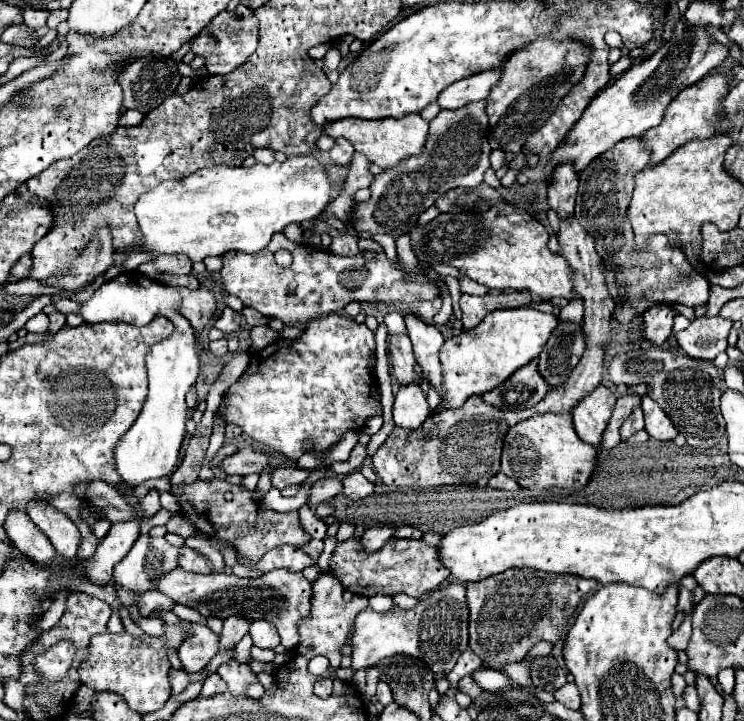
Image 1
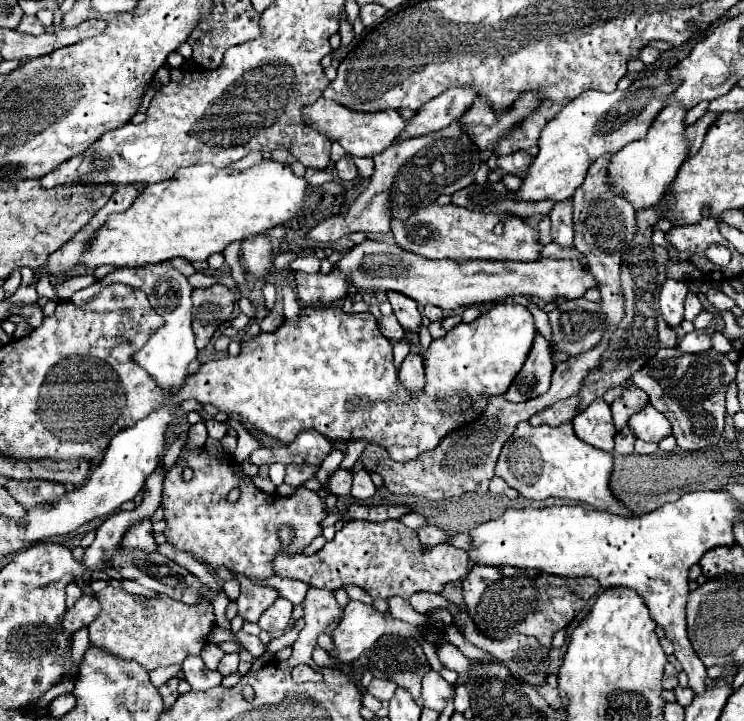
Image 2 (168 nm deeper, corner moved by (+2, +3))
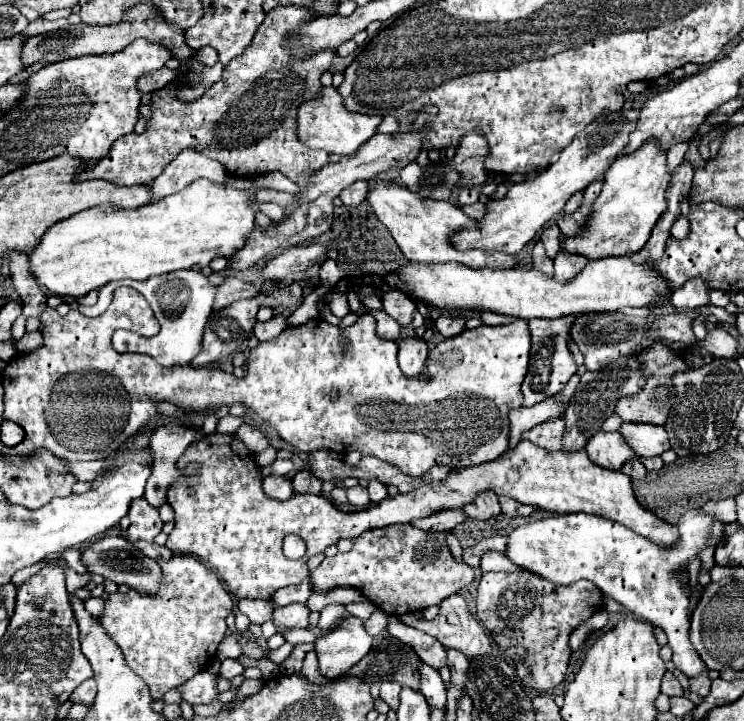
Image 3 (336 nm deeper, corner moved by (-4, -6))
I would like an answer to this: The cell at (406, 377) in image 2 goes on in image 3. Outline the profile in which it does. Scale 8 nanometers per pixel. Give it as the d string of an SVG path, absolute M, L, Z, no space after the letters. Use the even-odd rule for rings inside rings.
M406 337L400 341L398 363L400 363L400 369L406 377L420 375L426 357L428 357L428 343L424 339Z

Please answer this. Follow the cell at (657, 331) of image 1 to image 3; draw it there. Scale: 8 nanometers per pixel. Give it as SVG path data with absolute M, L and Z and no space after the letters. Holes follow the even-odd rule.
M696 277L694 281L686 281L686 285L682 285L680 289L676 289L670 295L670 301L676 305L678 313L688 313L696 307L702 305L702 301L710 303L710 287L706 285L706 281L702 281L700 277Z

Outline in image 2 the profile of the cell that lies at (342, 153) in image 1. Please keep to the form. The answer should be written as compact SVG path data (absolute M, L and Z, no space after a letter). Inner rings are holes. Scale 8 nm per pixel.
M350 156L340 158L340 160L336 162L336 170L338 170L340 180L344 180L344 182L350 182L350 180L354 180L354 178L358 176L356 166L354 166L354 162L352 162L352 158L350 158Z

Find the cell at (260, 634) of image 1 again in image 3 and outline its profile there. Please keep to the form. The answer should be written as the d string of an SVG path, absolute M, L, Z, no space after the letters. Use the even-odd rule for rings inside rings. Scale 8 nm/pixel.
M286 605L274 611L274 625L280 627L308 627L310 609L306 605Z

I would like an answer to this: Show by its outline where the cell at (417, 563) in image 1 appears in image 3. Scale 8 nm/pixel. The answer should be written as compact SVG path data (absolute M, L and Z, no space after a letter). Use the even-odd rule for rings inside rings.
M408 523L362 533L354 541L352 551L326 557L310 573L316 593L326 593L334 587L352 587L388 615L416 613L430 605L440 605L442 599L470 587L472 581L474 571L454 561L446 545L446 531L422 531Z

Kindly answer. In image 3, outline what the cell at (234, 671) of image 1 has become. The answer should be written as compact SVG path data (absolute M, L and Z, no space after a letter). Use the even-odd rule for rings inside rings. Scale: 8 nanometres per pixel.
M224 659L222 661L222 667L220 667L220 677L226 677L226 679L232 679L236 675L242 675L244 667L238 659Z

